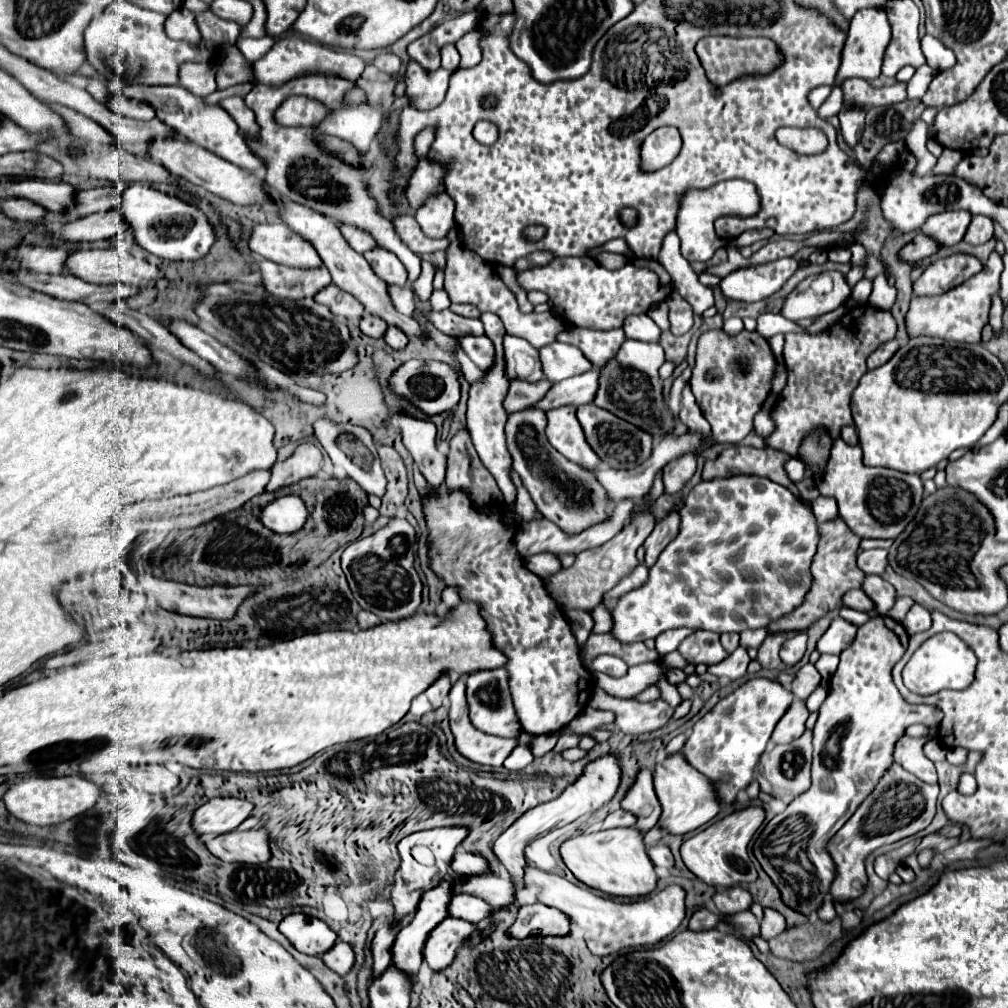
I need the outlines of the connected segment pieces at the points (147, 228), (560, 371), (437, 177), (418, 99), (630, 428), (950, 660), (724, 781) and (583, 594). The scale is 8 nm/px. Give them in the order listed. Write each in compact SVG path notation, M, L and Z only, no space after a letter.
M142 184L128 186L120 196L120 208L134 240L144 250L148 250L158 258L194 262L204 258L214 242L214 232L210 222L196 206L190 206L178 198L172 198L148 186Z
M552 342L540 348L538 352L542 362L542 372L550 382L560 382L564 378L592 370L592 362L586 360L584 354L572 344Z
M420 160L410 178L410 184L406 188L408 204L414 210L418 210L428 198L444 192L446 190L444 176L446 176L446 168L440 162Z
M410 60L404 82L408 86L406 94L412 98L412 106L418 110L436 108L436 104L440 104L446 96L448 78L450 72L446 72L444 68L428 72L416 60Z
M594 404L580 406L576 416L580 420L580 426L584 428L588 444L592 444L592 450L600 456L604 466L628 470L628 468L640 466L644 460L650 458L650 454L652 454L652 436L648 432L644 432L642 428L638 428L638 426L634 426L634 424L614 416L612 412L594 406Z
M940 632L928 638L904 666L904 684L916 694L934 694L938 690L964 690L974 682L978 660L974 652L952 632Z
M752 678L746 684L748 696L744 702L734 704L734 692L720 700L708 714L704 714L692 728L682 754L684 758L704 776L708 776L722 802L734 802L736 794L752 782L754 766L772 736L774 726L784 716L794 700L794 694L784 688L778 680Z
M644 506L640 512L636 512L632 516L632 520L606 544L598 546L598 548L590 548L584 550L576 556L576 562L570 568L562 568L558 574L546 578L546 588L548 592L552 592L554 600L560 604L560 608L564 612L570 610L592 610L600 600L602 594L608 592L610 588L614 588L616 580L624 578L628 572L632 572L634 566L638 566L636 560L636 550L638 546L644 544L644 540L648 538L648 534L654 528L654 516L650 512L650 506Z

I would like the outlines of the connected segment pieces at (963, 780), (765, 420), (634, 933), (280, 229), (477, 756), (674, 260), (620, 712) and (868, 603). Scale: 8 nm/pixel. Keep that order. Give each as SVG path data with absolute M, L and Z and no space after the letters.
M964 772L958 780L958 788L956 788L960 794L972 794L976 790L976 778L968 772Z
M760 410L758 414L756 414L756 420L754 420L754 430L762 436L762 438L766 438L770 432L772 432L772 418L770 418L770 410Z
M526 866L526 878L524 882L538 884L542 888L538 902L556 908L564 912L570 920L574 920L582 930L586 944L592 954L596 956L606 956L612 952L618 952L622 948L642 948L642 946L652 946L670 936L680 922L686 916L686 890L682 886L668 886L656 894L644 896L644 898L630 898L630 900L616 900L608 896L598 896L592 890L580 888L572 882L568 882L562 876L542 872L536 868Z
M258 224L248 242L250 250L276 264L294 268L320 268L324 266L316 248L298 232L282 224Z
M456 678L448 696L450 696L450 728L458 752L478 764L502 766L506 756L516 746L516 738L508 740L500 736L490 736L474 728L468 716L464 678Z
M668 234L658 256L658 262L668 270L672 276L674 290L692 306L694 314L702 314L706 308L714 304L712 288L706 288L698 282L698 274L692 270L690 262L680 252L680 238L678 234Z
M594 688L592 700L588 702L592 708L612 710L616 714L616 726L624 734L646 734L662 728L674 714L674 708L658 698L654 702L638 702L624 700L606 694L602 688Z
M852 590L852 592L846 592L842 602L854 610L860 610L860 612L872 612L874 610L874 602L866 596L864 590Z

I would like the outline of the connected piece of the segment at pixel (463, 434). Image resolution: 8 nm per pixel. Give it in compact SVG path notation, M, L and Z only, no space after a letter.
M460 428L454 434L446 458L446 486L450 490L466 490L472 496L472 502L476 502L478 506L492 506L502 502L496 480L484 468L484 464L480 464L470 432L466 428Z

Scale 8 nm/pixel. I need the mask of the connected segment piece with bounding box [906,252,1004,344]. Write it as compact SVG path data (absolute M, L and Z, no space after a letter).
M992 252L984 270L966 280L964 284L944 292L942 296L934 298L912 298L910 310L906 314L906 326L910 336L936 336L942 340L956 340L966 344L980 342L980 332L988 322L990 298L994 292L1000 290L1000 274L1002 274L1002 256Z

